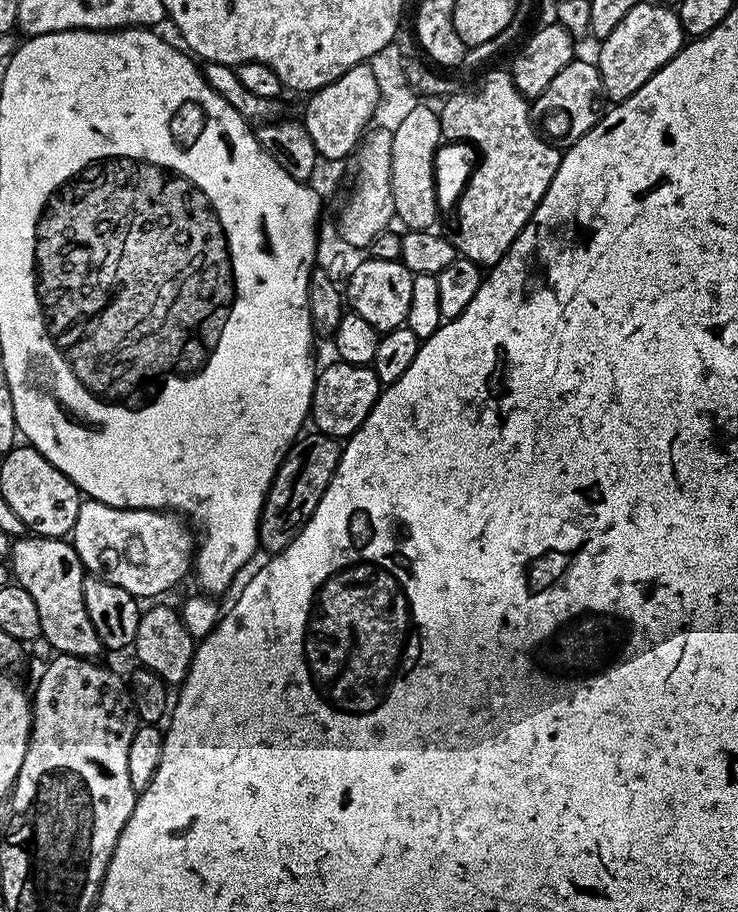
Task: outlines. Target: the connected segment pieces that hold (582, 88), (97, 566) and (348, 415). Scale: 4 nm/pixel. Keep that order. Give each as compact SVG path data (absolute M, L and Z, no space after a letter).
M574 58L562 70L558 70L554 82L550 82L544 93L531 101L532 124L549 144L573 144L600 121L605 111L606 97L599 67L593 61L591 64L588 60L580 59Z
M88 498L80 505L70 542L84 564L85 573L102 578L114 586L122 586L122 590L131 596L160 598L187 572L189 575L194 564L194 532L183 522L171 510L115 508L106 502Z
M335 362L319 369L316 374L316 385L312 395L312 410L310 420L315 431L334 436L347 438L354 435L366 422L370 410L380 396L382 385L371 366L367 364L346 364Z

